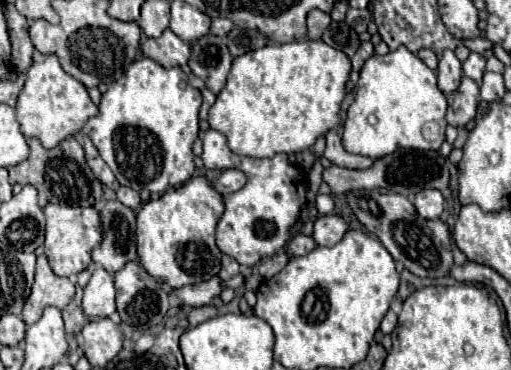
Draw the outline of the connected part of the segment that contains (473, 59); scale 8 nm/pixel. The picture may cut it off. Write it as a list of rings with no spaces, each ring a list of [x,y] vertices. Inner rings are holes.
[[[469,54],[469,58],[463,62],[463,74],[479,84],[483,72],[485,72],[485,58],[481,54]]]

